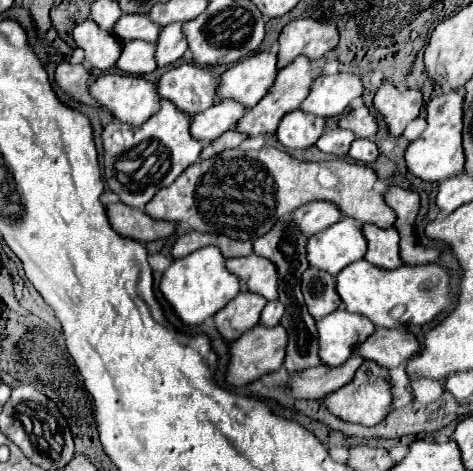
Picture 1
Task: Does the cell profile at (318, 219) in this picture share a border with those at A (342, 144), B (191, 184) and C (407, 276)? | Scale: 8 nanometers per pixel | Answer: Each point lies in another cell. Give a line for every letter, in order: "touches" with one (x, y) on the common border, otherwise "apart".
A: apart
B: touches (316, 201)
C: apart

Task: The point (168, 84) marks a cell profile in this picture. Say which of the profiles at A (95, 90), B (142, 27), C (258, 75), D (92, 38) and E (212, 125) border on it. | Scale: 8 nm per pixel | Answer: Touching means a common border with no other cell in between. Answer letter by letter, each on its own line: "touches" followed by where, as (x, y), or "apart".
A: touches (156, 92)
B: apart
C: touches (214, 87)
D: apart
E: touches (204, 109)

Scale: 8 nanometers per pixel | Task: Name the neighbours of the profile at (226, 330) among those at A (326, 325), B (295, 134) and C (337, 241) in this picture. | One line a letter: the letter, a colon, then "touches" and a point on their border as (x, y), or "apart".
A: apart
B: apart
C: apart

